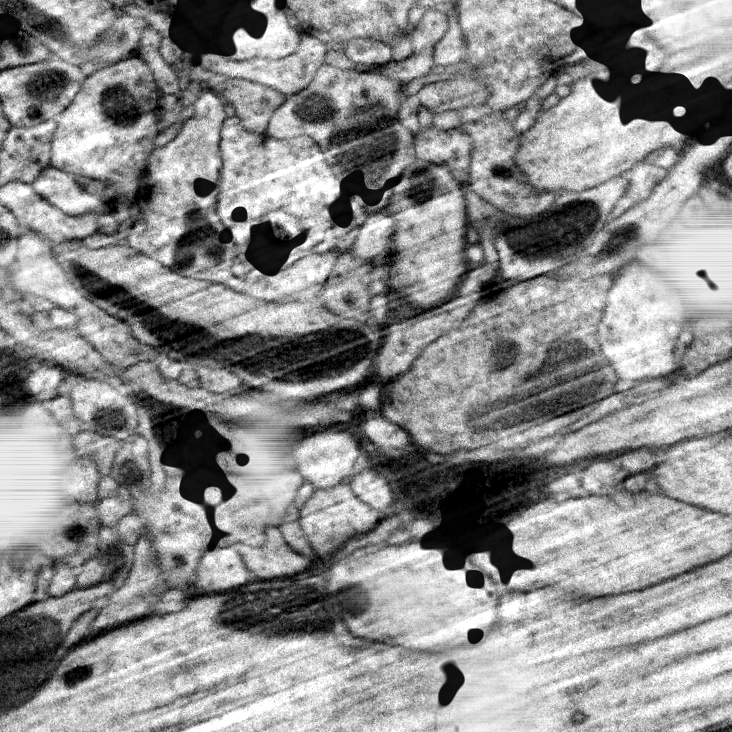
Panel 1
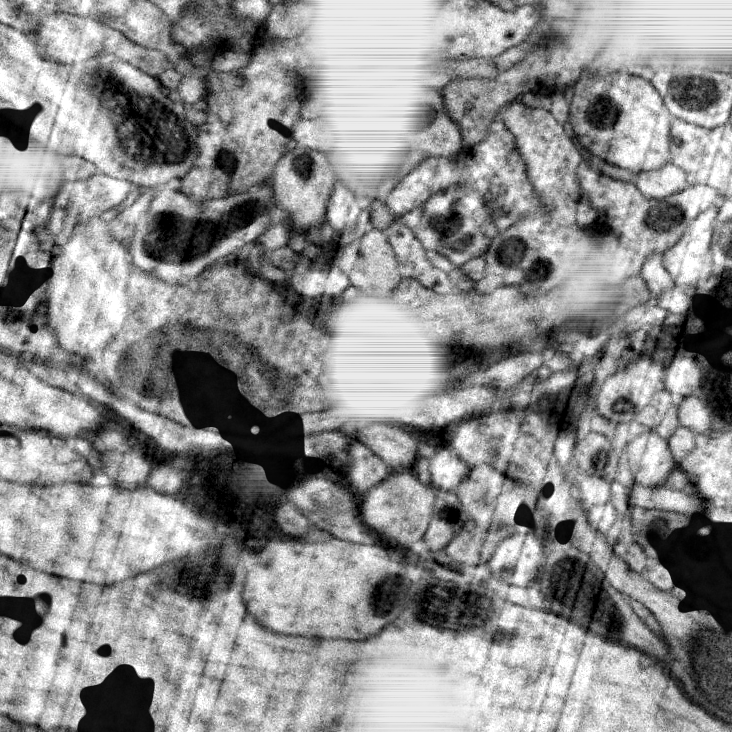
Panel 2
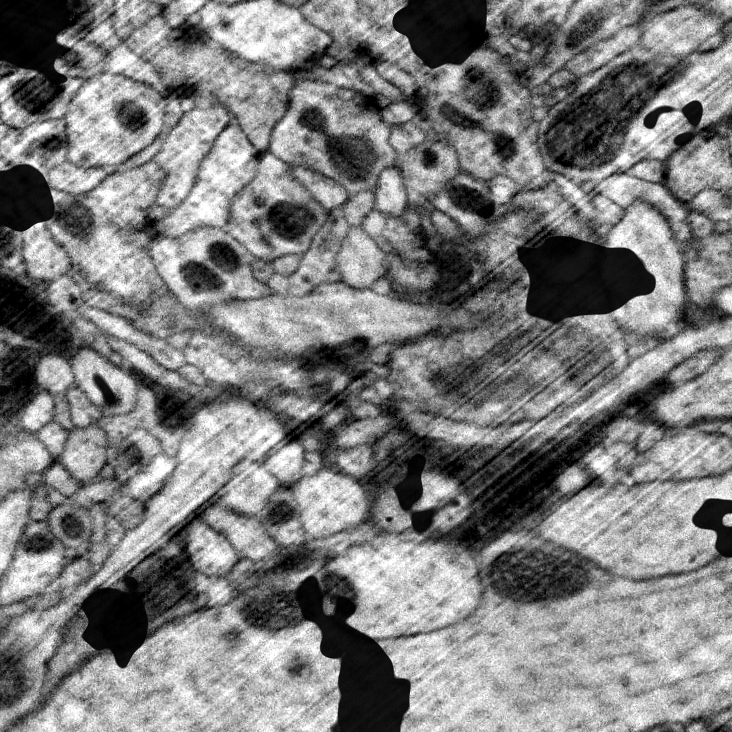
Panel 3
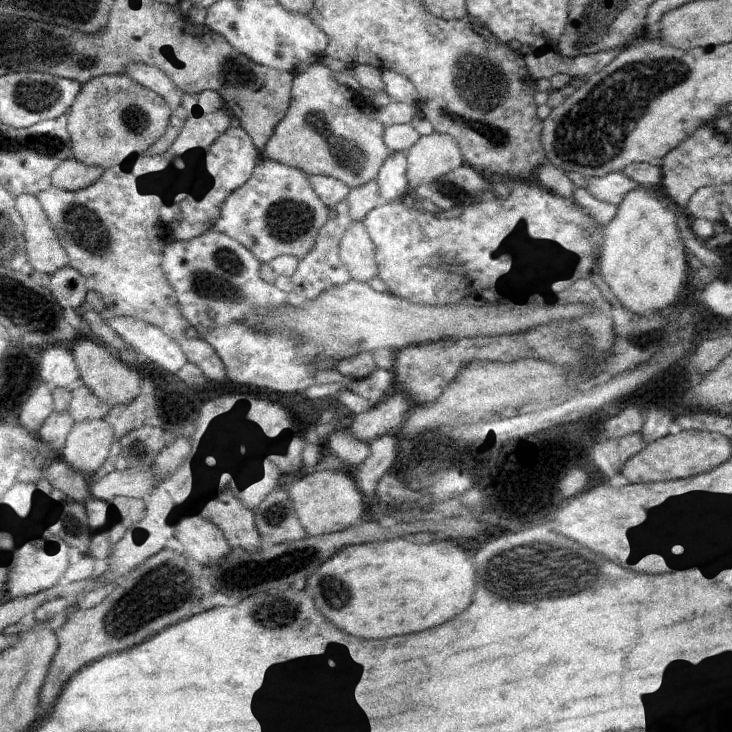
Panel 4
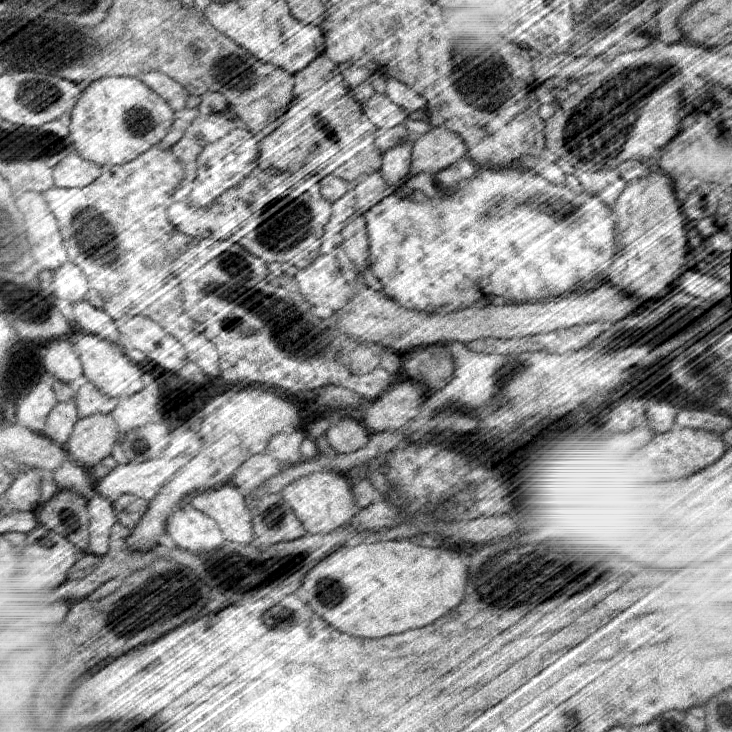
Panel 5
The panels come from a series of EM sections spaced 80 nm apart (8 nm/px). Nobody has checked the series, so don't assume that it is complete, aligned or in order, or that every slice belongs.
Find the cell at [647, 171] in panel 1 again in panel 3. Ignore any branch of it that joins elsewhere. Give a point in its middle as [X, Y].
[624, 190]

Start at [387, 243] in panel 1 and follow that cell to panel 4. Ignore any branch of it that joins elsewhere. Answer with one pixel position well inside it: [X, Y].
[392, 181]

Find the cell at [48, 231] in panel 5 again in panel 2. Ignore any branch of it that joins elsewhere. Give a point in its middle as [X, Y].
[688, 262]

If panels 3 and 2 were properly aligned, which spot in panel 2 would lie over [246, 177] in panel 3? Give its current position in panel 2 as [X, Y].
[485, 177]

